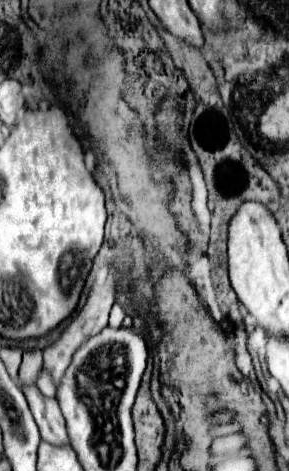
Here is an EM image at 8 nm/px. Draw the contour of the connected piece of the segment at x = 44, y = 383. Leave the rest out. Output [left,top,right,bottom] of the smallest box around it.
[36,368,56,398]

